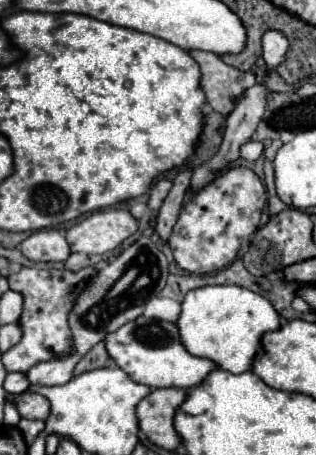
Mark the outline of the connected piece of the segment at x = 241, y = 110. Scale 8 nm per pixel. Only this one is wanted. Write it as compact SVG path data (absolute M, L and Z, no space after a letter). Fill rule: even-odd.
M254 85L254 87L246 89L246 93L238 101L236 109L226 117L226 133L224 133L222 147L208 163L200 165L194 171L194 177L190 183L192 191L198 191L204 185L208 185L214 179L216 171L224 169L230 161L238 159L240 145L252 137L252 133L256 131L256 127L260 123L260 117L264 113L266 95L268 95L268 89L264 85Z

